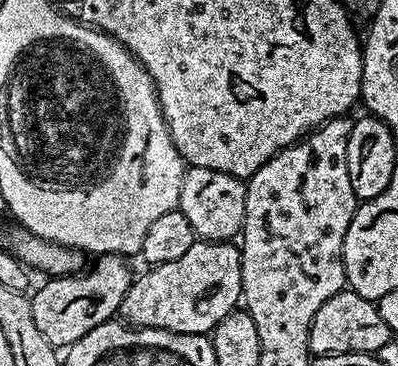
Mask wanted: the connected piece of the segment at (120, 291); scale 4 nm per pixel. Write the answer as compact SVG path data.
M105 254L94 259L90 268L84 269L78 274L67 274L63 278L48 277L47 282L36 294L30 295L31 307L33 308L33 324L37 324L41 336L49 340L49 344L56 348L72 346L81 336L93 332L97 324L105 324L112 321L119 314L119 305L123 302L125 292L130 288L133 281L133 273L127 267L128 259L118 254Z

